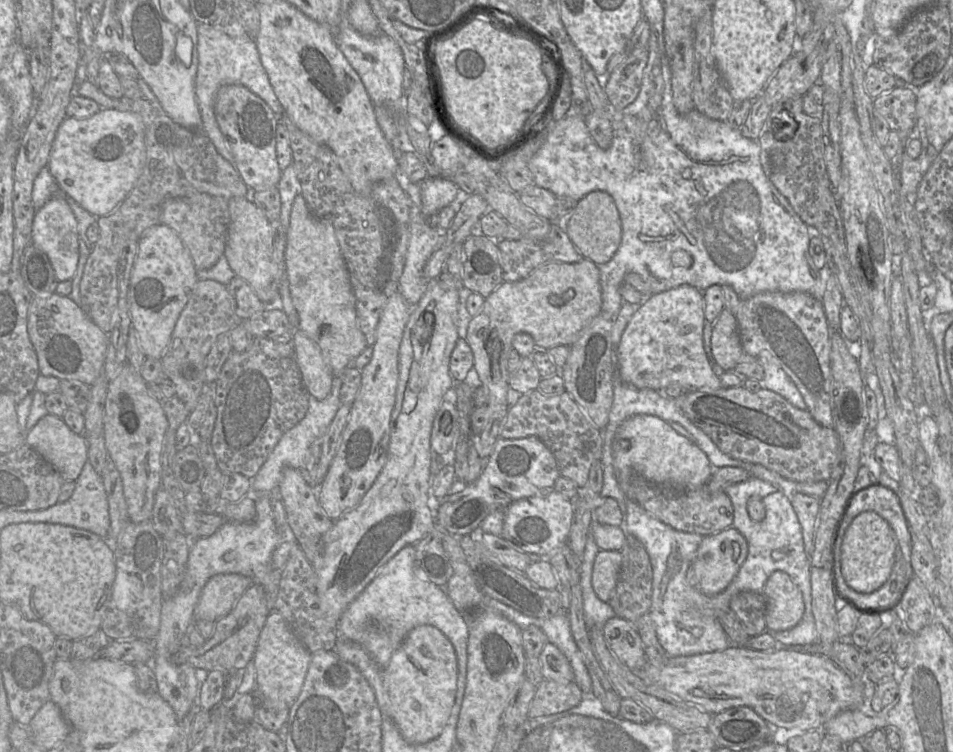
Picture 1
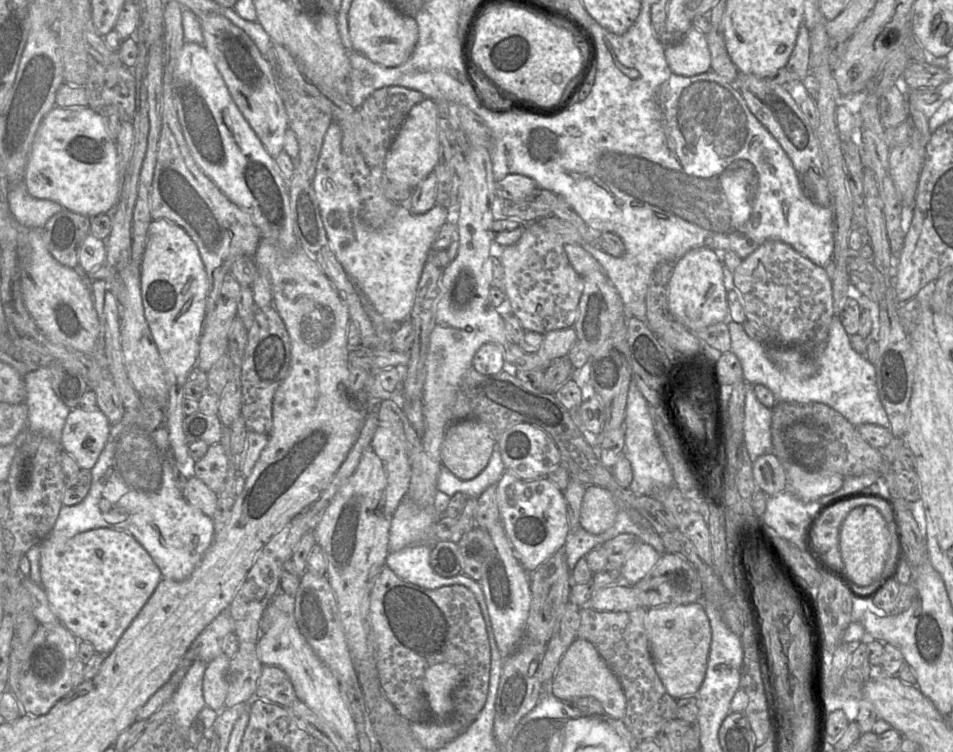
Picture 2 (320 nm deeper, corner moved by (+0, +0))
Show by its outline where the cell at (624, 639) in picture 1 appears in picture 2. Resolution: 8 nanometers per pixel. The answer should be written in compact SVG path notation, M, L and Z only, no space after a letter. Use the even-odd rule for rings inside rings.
M702 602L647 608L645 630L655 670L675 699L695 696L705 678L711 645L711 627Z

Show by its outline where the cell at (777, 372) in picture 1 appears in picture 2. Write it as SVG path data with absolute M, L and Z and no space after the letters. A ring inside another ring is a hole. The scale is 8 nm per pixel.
M840 316L832 317L831 324L828 329L828 336L822 346L819 346L813 352L812 356L818 364L818 371L810 378L801 379L795 377L781 368L779 368L769 357L768 348L765 342L752 340L744 331L743 325L728 320L728 329L731 339L731 350L739 359L742 370L743 379L750 385L762 384L772 391L777 402L797 402L797 403L823 403L837 412L839 412L852 425L858 427L862 424L870 423L890 428L890 422L887 413L879 398L876 383L876 368L868 361L864 355L858 354L852 347L850 336L845 331Z

